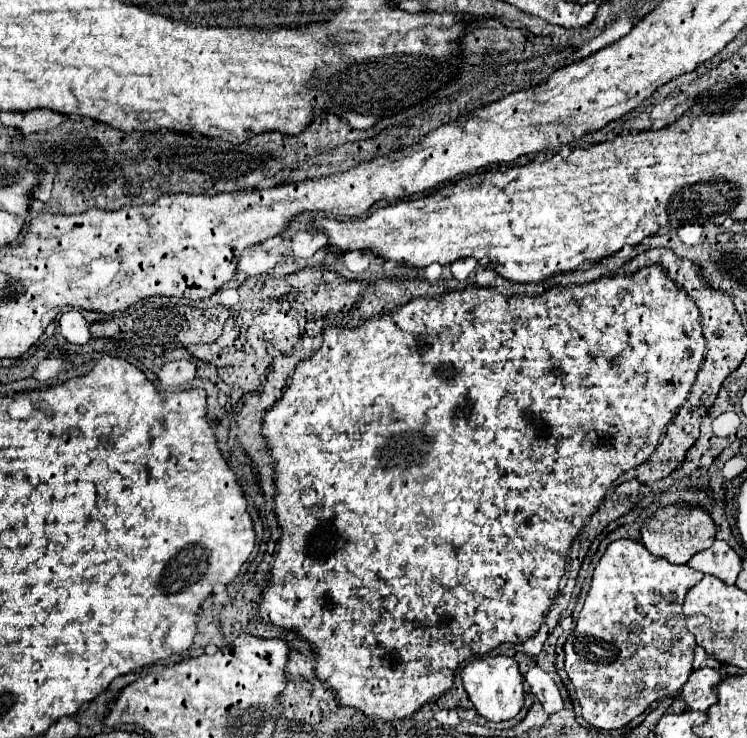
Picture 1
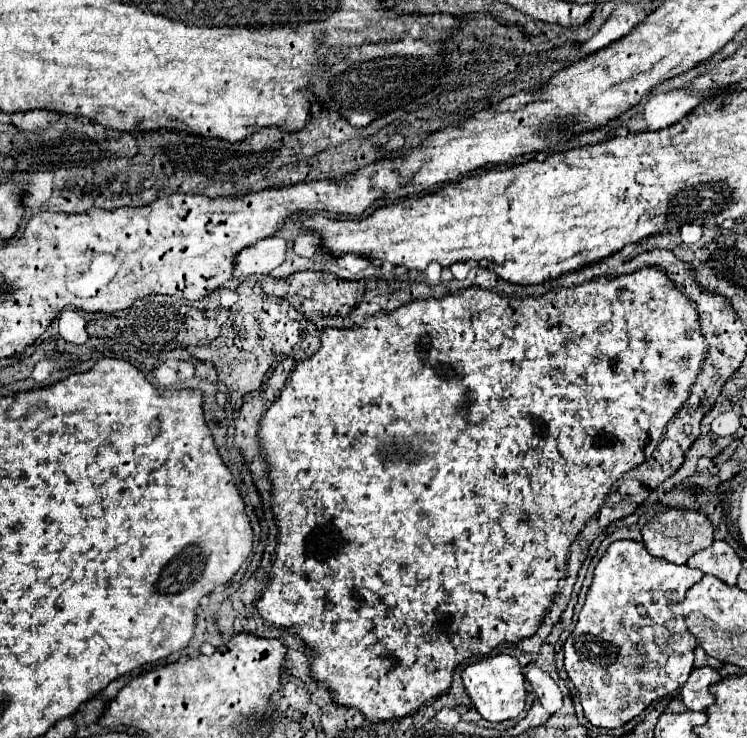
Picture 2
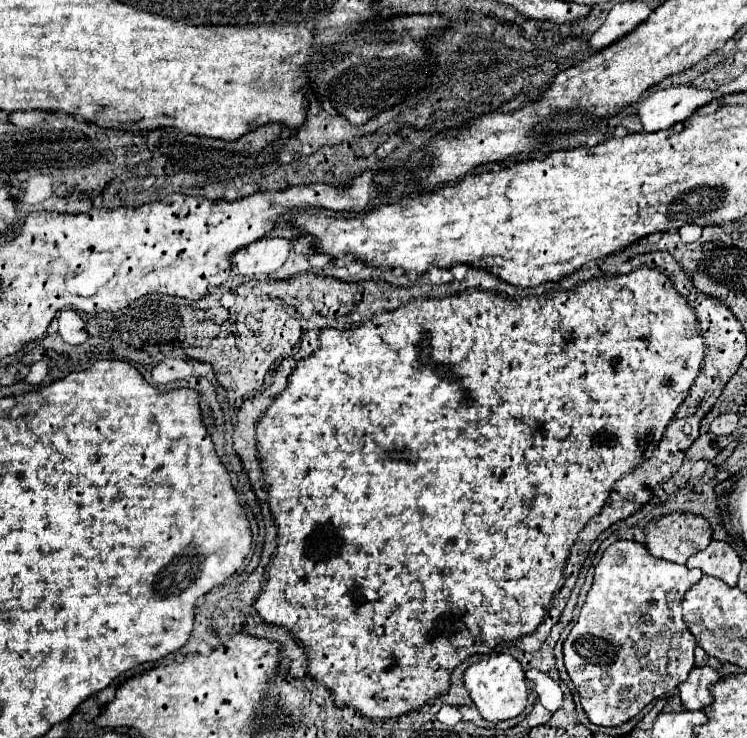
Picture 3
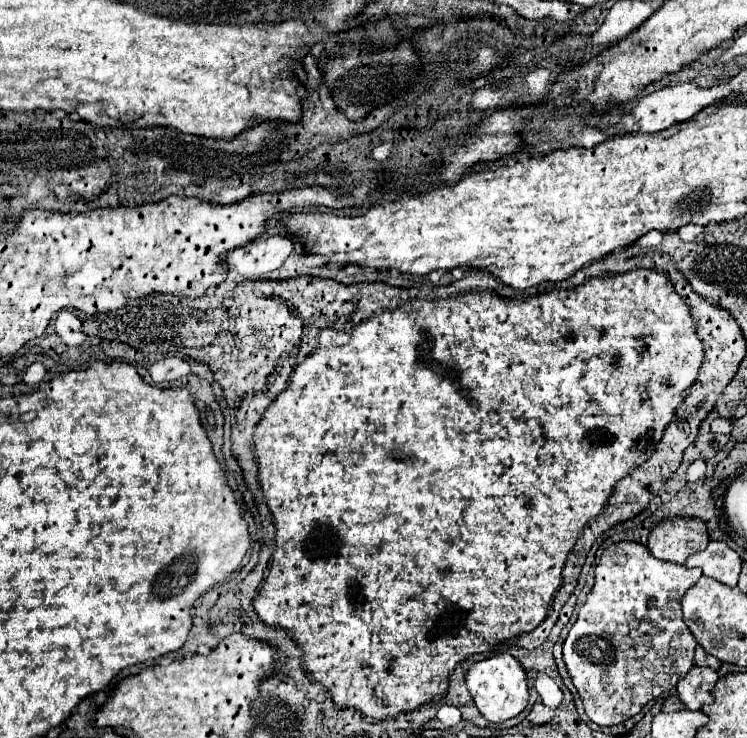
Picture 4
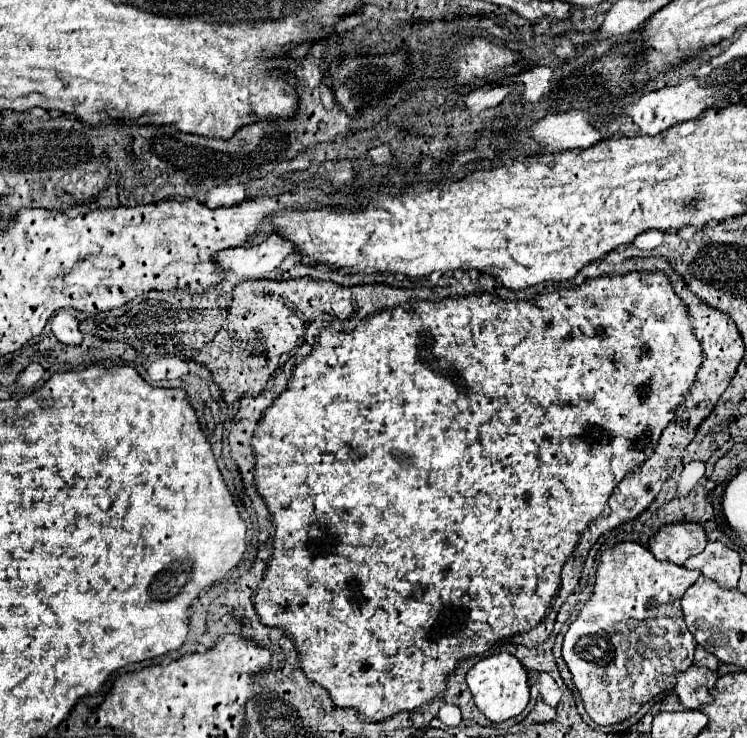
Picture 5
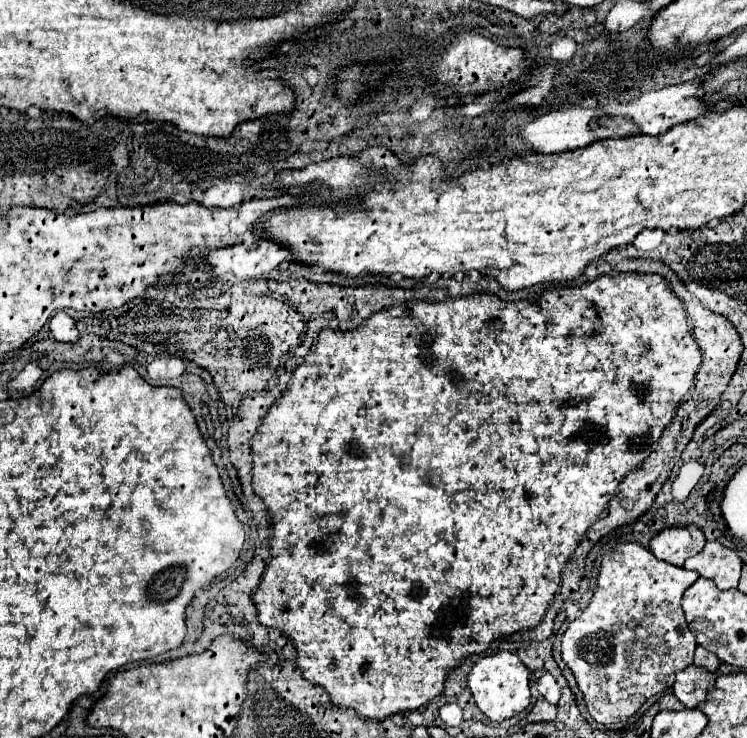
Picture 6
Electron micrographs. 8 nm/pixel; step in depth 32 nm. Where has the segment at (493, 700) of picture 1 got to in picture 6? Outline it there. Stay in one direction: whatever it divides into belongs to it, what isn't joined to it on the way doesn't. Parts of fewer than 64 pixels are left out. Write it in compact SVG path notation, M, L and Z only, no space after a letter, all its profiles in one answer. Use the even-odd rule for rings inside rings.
M498 652L480 658L468 674L468 688L474 696L476 706L492 722L502 722L520 714L530 704L530 670L512 652Z

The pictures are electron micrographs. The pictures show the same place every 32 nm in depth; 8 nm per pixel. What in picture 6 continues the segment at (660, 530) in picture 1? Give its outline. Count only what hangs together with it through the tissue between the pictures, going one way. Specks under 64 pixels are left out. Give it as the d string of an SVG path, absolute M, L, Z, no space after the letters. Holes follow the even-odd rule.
M672 526L664 528L652 538L650 550L658 560L682 566L686 558L696 556L706 544L704 532L696 526Z

